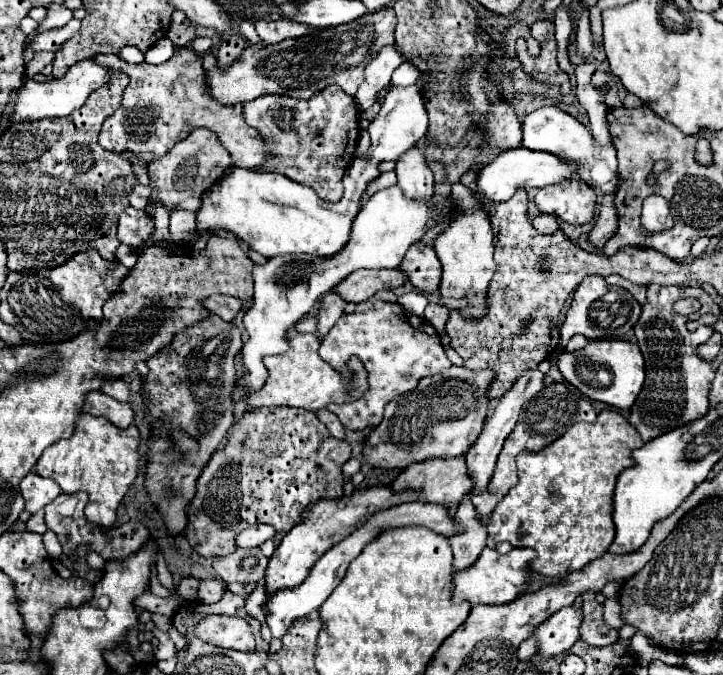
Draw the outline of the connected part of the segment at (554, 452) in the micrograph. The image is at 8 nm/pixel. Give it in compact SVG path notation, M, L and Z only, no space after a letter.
M605 409L597 415L595 423L575 423L563 437L543 447L537 453L521 453L517 457L519 483L505 495L505 499L495 507L489 519L489 537L495 543L507 541L513 547L531 547L537 551L537 559L531 561L531 569L545 577L563 577L583 565L599 559L607 553L615 539L613 513L613 489L617 475L633 465L631 451L643 445L639 433L633 425L617 411Z

